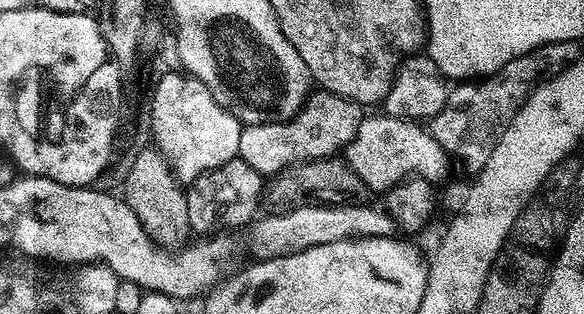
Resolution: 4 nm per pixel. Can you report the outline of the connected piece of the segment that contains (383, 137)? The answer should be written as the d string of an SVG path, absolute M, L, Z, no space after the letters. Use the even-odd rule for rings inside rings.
M365 116L363 123L361 123L358 129L356 140L346 150L348 166L362 178L369 190L376 191L376 188L380 188L381 191L387 191L392 186L415 177L422 181L439 183L448 173L450 154L447 150L432 137L431 132L425 126L424 129L420 126L423 124L417 123L412 119L405 119L403 116L400 117Z

